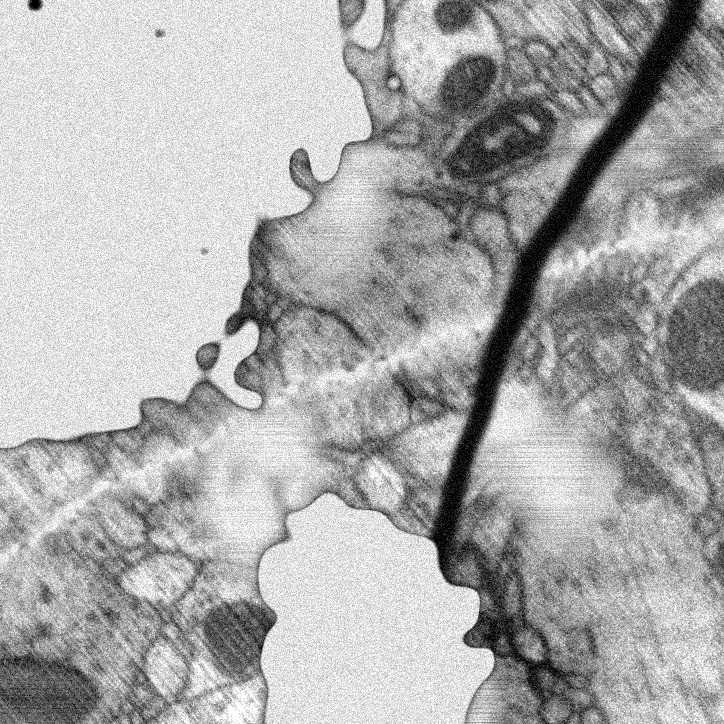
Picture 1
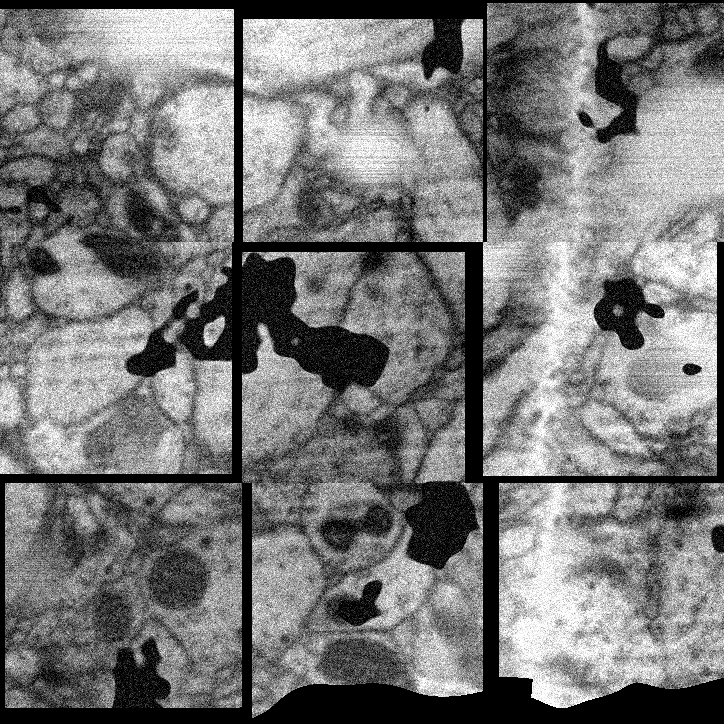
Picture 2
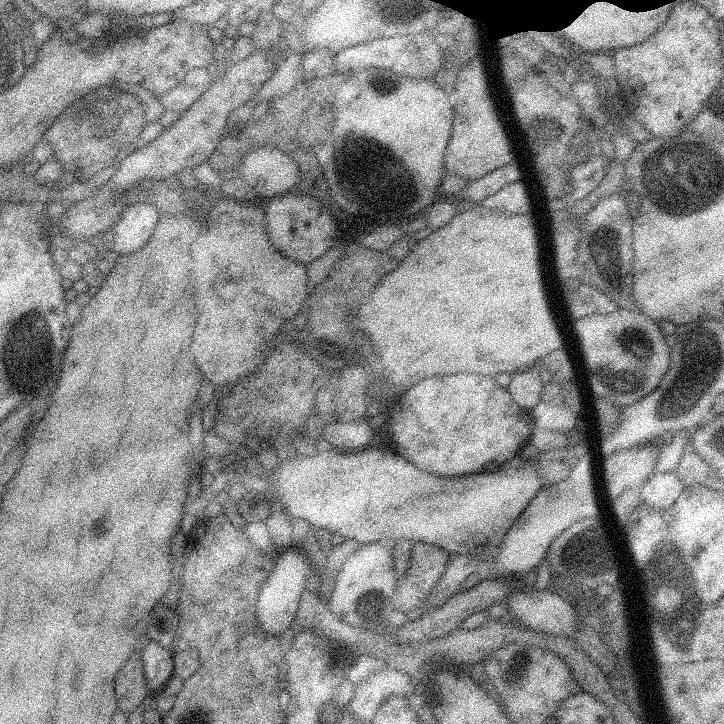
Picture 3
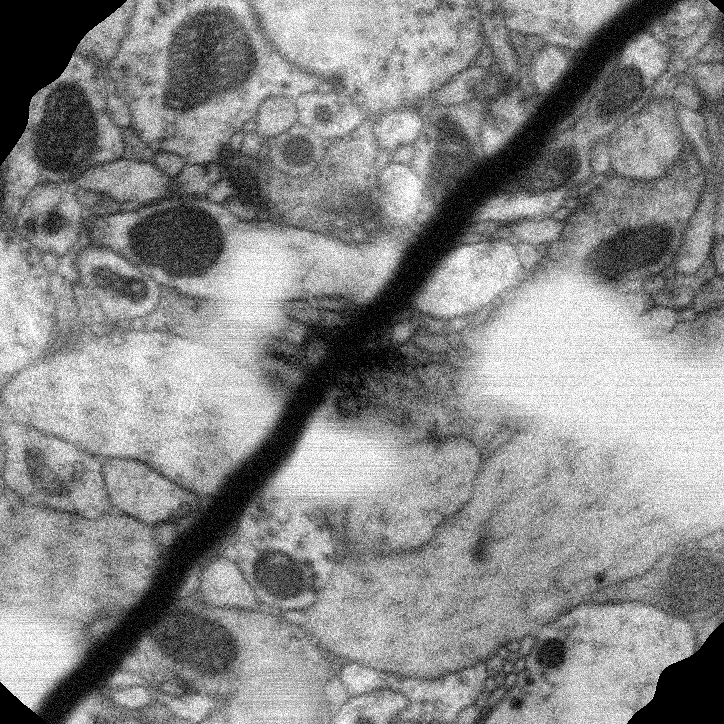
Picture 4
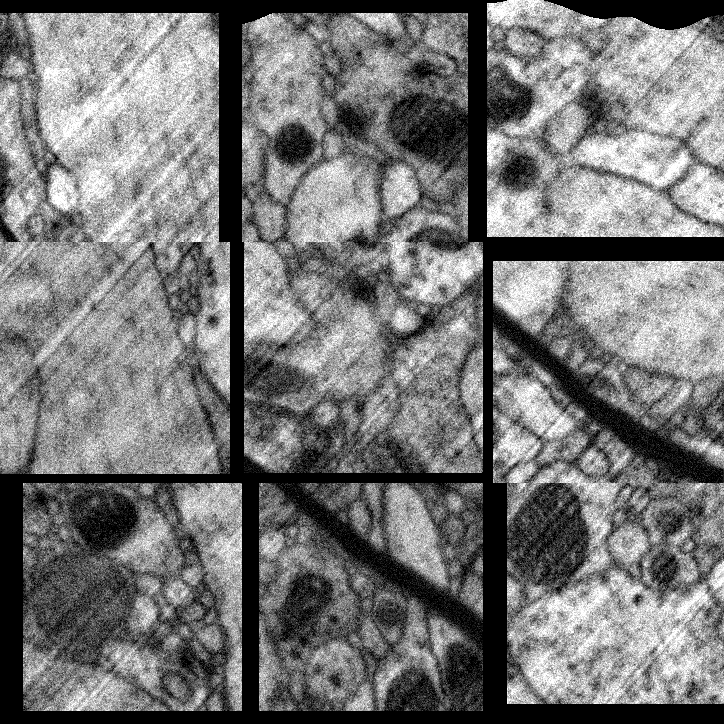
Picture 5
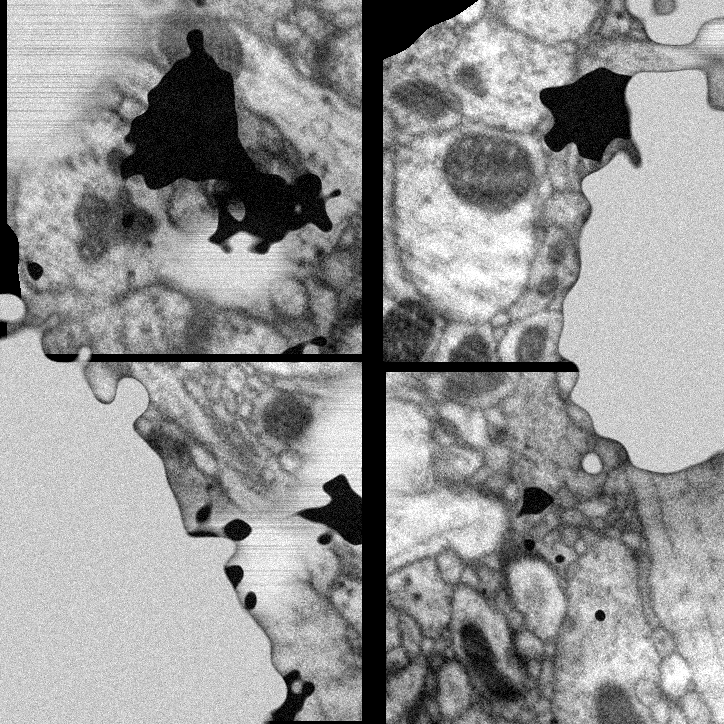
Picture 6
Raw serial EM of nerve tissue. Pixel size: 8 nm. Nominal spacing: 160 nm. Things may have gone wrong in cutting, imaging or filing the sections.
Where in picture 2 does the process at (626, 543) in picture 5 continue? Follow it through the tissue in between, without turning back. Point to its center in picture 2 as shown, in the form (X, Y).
(595, 495)

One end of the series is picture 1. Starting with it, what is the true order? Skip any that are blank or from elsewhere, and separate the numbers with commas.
1, 2, 3, 6, 4, 5

